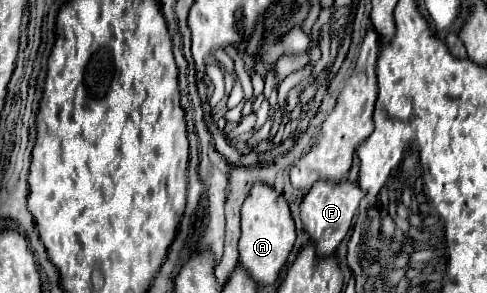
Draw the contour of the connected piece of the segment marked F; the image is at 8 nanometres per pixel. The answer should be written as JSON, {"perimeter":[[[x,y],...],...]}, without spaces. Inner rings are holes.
{"perimeter":[[[316,181],[312,185],[312,189],[304,195],[302,205],[300,205],[300,219],[302,219],[308,235],[314,239],[318,255],[328,257],[336,251],[340,241],[348,235],[352,217],[358,213],[358,205],[364,195],[366,193],[358,187],[358,183],[350,183],[350,181],[340,181],[340,183]]]}

